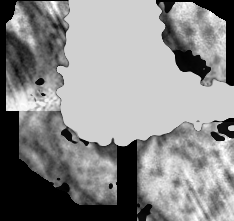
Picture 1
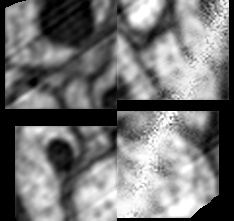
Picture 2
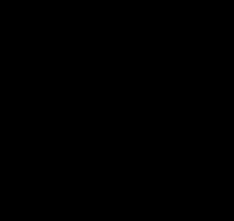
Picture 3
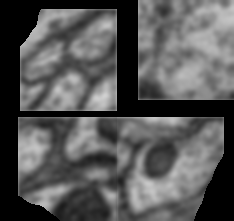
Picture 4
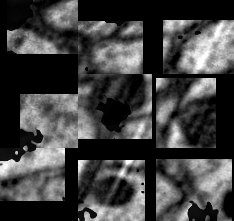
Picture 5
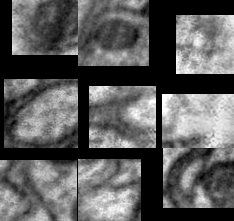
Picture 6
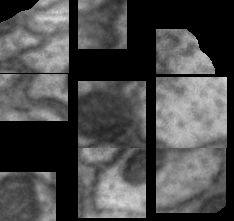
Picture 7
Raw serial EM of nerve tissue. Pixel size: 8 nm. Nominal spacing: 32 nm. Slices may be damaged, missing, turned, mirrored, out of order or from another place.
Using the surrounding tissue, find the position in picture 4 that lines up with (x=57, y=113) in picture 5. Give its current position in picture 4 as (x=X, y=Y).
(x=163, y=23)

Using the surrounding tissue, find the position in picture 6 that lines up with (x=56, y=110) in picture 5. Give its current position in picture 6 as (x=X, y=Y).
(x=212, y=23)

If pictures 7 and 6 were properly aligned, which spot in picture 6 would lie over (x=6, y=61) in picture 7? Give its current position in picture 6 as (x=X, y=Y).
(x=16, y=100)

